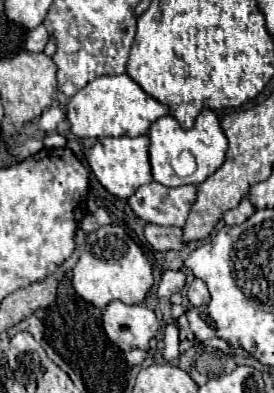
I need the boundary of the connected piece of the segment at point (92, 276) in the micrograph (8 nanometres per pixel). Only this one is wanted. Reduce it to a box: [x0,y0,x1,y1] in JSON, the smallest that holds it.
[73,226,153,308]

